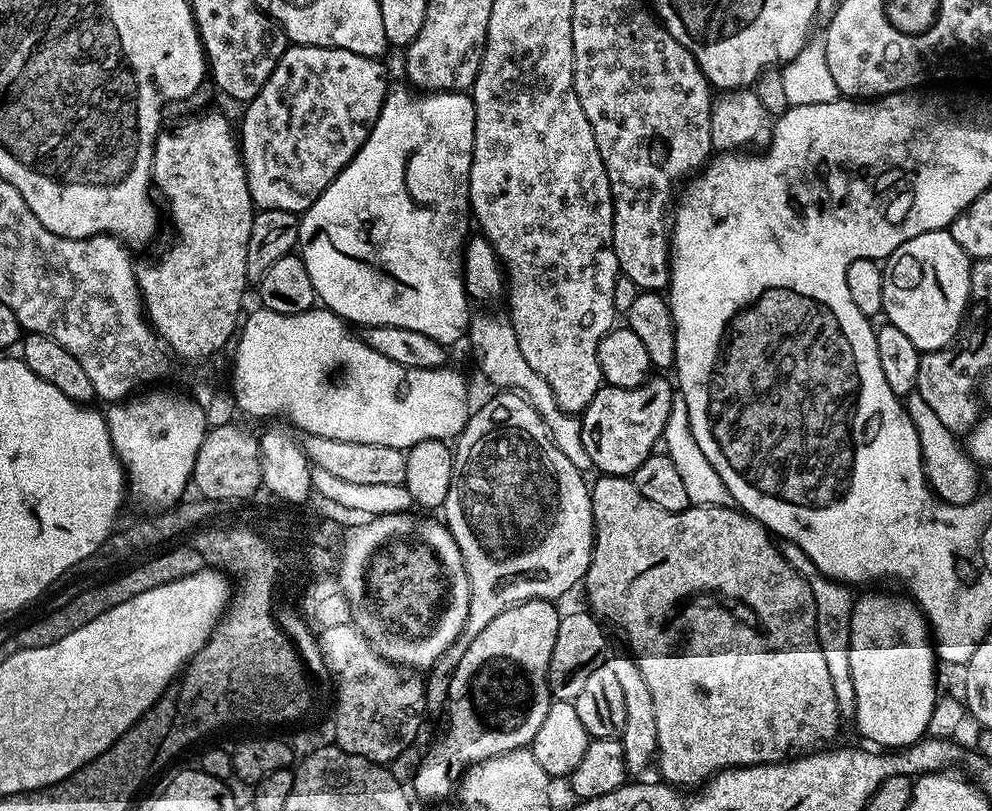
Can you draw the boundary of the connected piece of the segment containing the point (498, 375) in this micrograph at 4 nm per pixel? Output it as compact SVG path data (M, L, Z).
M476 316L470 320L470 327L466 332L466 340L472 343L472 356L480 367L480 372L495 387L500 390L511 390L519 392L530 407L543 418L543 424L552 441L566 455L566 458L573 463L574 468L580 472L587 473L593 469L592 459L582 443L581 424L579 417L571 412L564 412L562 406L554 398L554 390L550 390L550 382L542 378L542 374L534 374L526 358L522 358L522 350L518 350L518 338L512 329L511 319L500 316Z

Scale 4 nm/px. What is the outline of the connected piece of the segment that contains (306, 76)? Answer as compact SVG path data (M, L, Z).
M292 44L285 48L278 66L270 74L268 81L258 90L258 94L250 101L242 112L242 119L238 124L238 143L244 162L244 173L248 179L248 189L253 205L260 210L286 210L297 214L304 213L311 208L313 202L334 183L337 176L349 167L354 154L359 152L363 144L368 142L368 131L376 126L376 120L384 111L384 97L389 95L390 83L379 59L372 59L362 54L354 54L350 50L341 48L319 48L313 44Z

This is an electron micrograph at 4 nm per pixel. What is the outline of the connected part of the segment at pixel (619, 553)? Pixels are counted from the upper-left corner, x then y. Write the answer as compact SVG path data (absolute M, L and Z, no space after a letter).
M601 475L599 479L600 481L597 484L593 483L590 488L590 511L594 525L594 543L592 545L592 561L588 567L588 572L584 575L582 585L591 611L600 618L612 615L616 619L617 626L624 631L624 640L628 643L629 648L627 648L627 651L632 659L635 660L640 676L646 678L646 686L650 690L650 695L654 697L654 718L658 721L658 768L660 764L660 772L664 775L661 777L667 783L681 790L692 790L711 780L716 773L723 772L726 768L749 768L755 764L779 764L787 761L793 754L812 754L817 750L823 749L825 746L831 745L828 743L835 738L836 731L840 728L842 713L840 704L834 694L834 686L830 682L830 670L826 668L826 658L822 654L820 643L816 637L816 603L814 602L814 594L810 590L810 586L800 577L799 572L793 570L790 562L786 562L786 558L781 554L773 533L769 532L763 524L758 523L753 516L749 516L748 513L739 511L732 506L725 506L723 508L689 506L684 512L667 512L658 506L654 506L654 502L642 498L642 494L638 494L638 486L634 486L631 479L627 476Z

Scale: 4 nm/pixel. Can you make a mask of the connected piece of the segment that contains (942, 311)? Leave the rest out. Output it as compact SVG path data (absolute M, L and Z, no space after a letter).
M951 231L918 234L918 238L902 242L902 246L887 257L883 274L883 315L887 323L898 326L898 330L914 342L920 353L946 348L959 337L956 335L964 320L964 307L972 292L974 264L962 246L954 242Z

